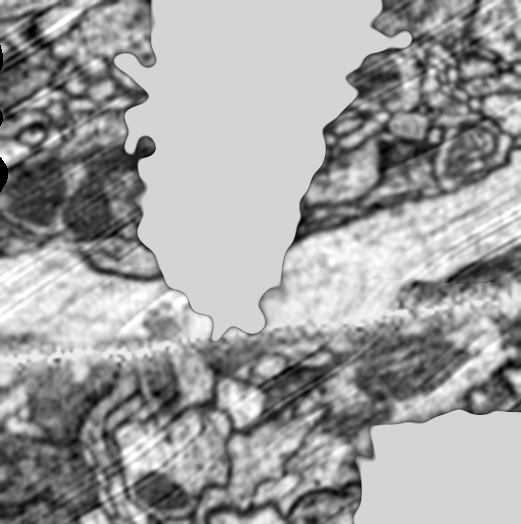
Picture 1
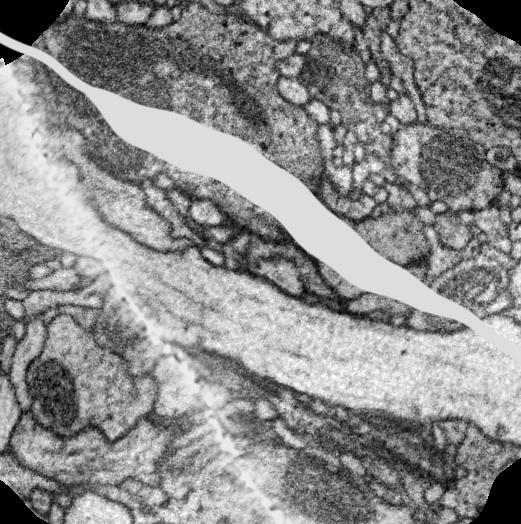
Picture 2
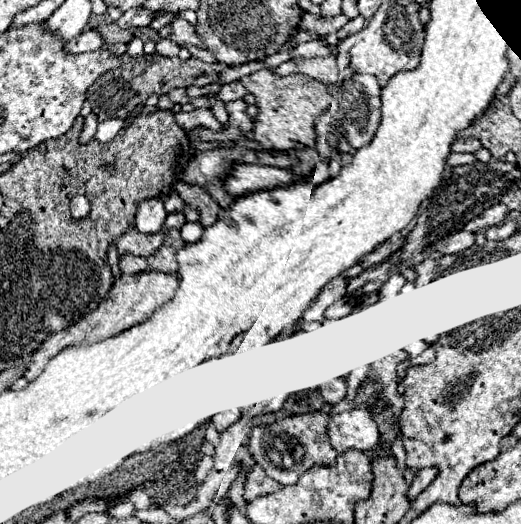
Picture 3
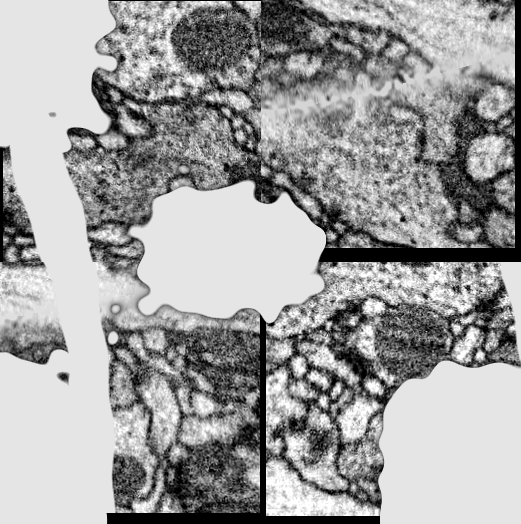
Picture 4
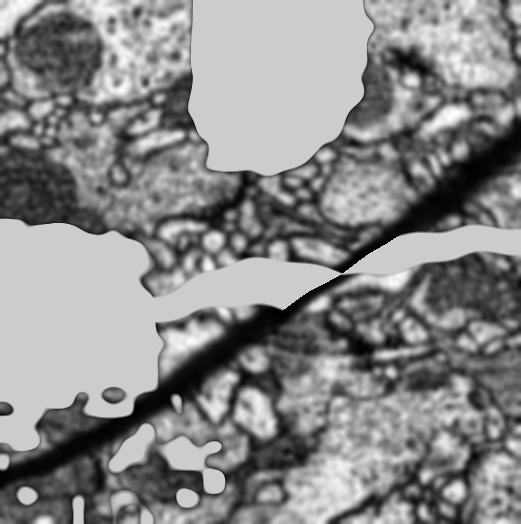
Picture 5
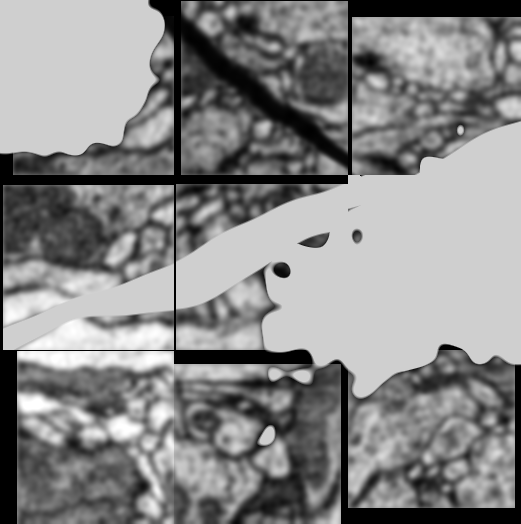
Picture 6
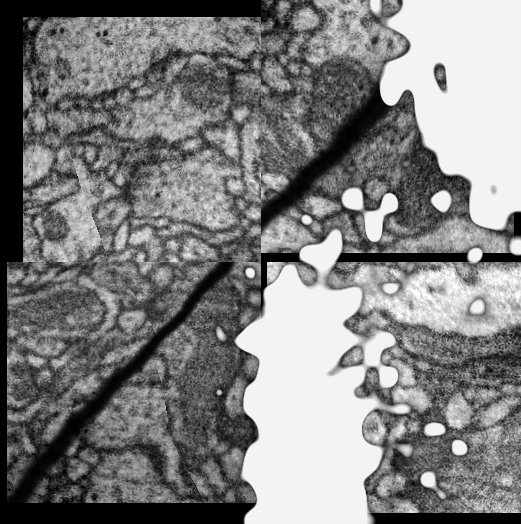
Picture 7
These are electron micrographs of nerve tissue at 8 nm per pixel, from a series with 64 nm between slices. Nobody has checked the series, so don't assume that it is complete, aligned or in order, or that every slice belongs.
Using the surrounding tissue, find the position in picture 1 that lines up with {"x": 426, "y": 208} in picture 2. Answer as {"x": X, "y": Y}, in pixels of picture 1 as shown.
{"x": 380, "y": 123}

